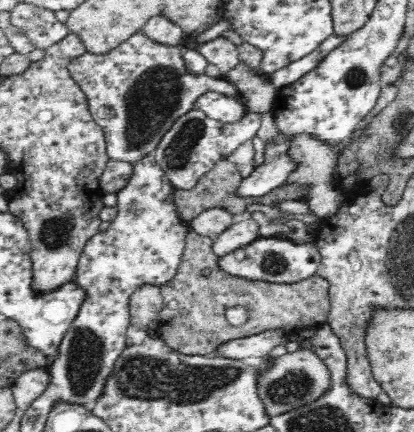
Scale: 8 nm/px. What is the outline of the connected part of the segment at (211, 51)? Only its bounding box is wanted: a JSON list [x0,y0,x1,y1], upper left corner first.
[184,35,238,78]

